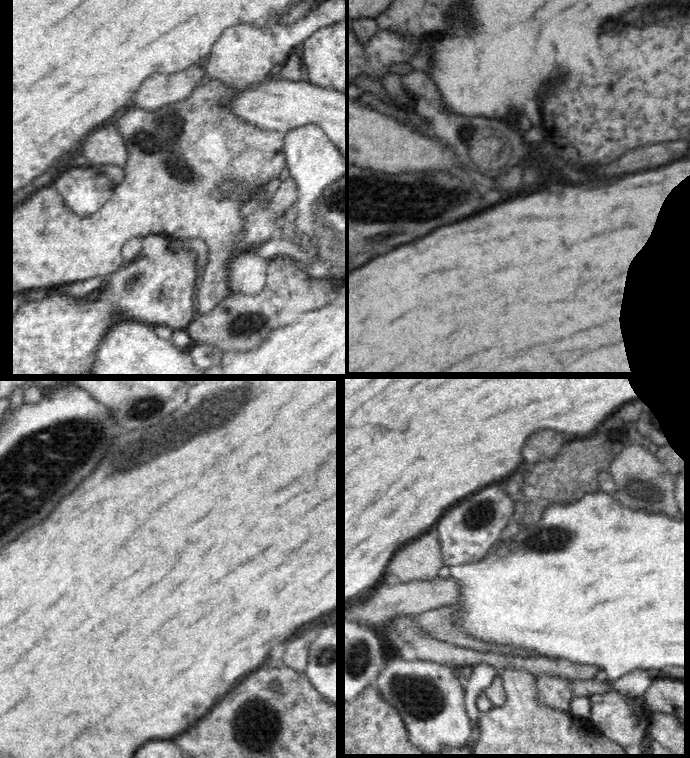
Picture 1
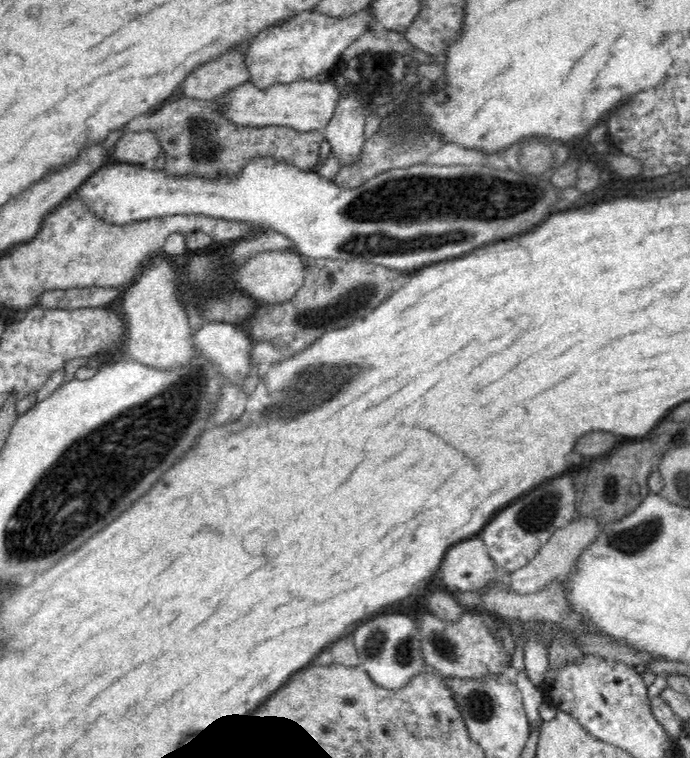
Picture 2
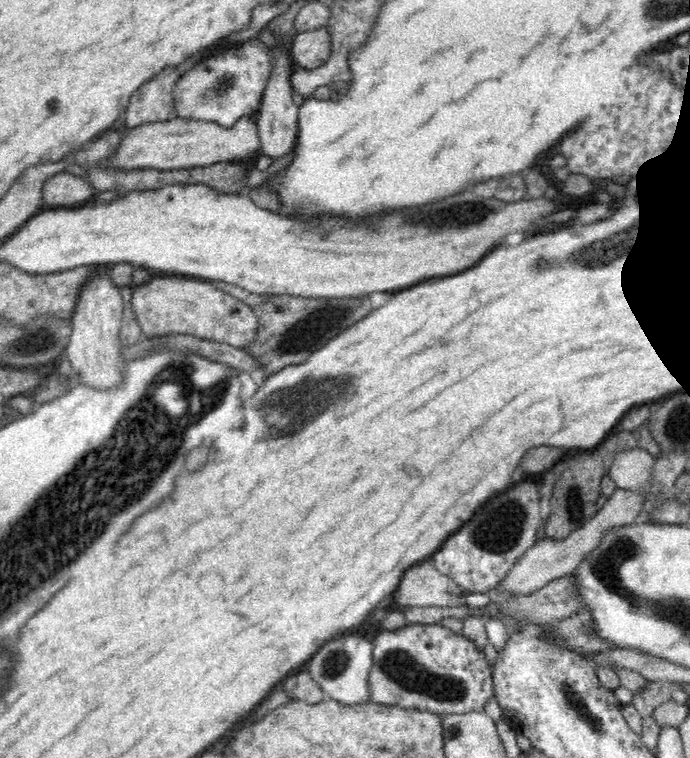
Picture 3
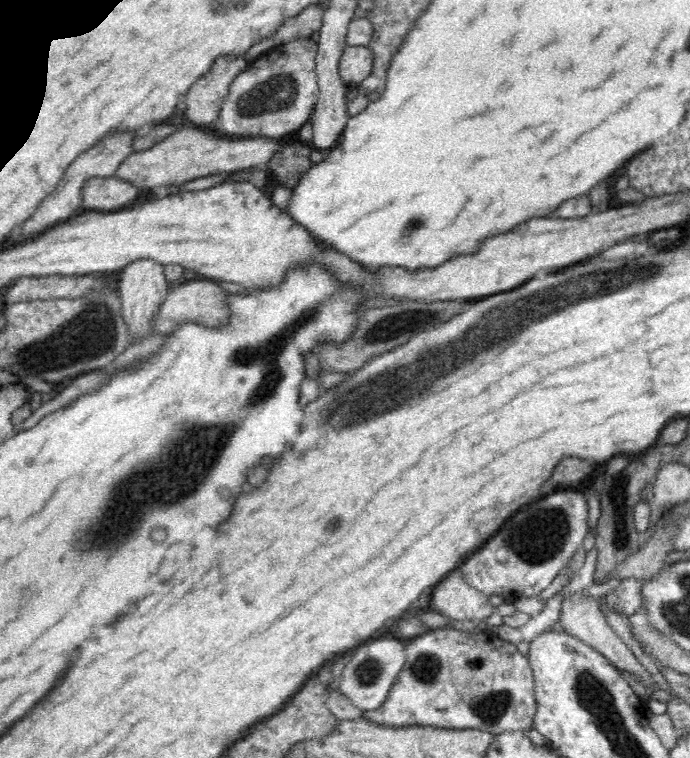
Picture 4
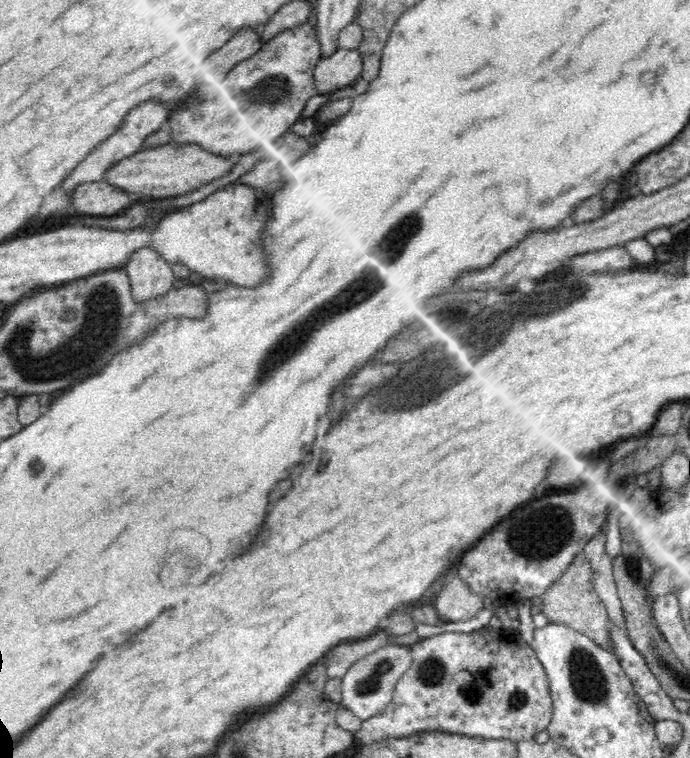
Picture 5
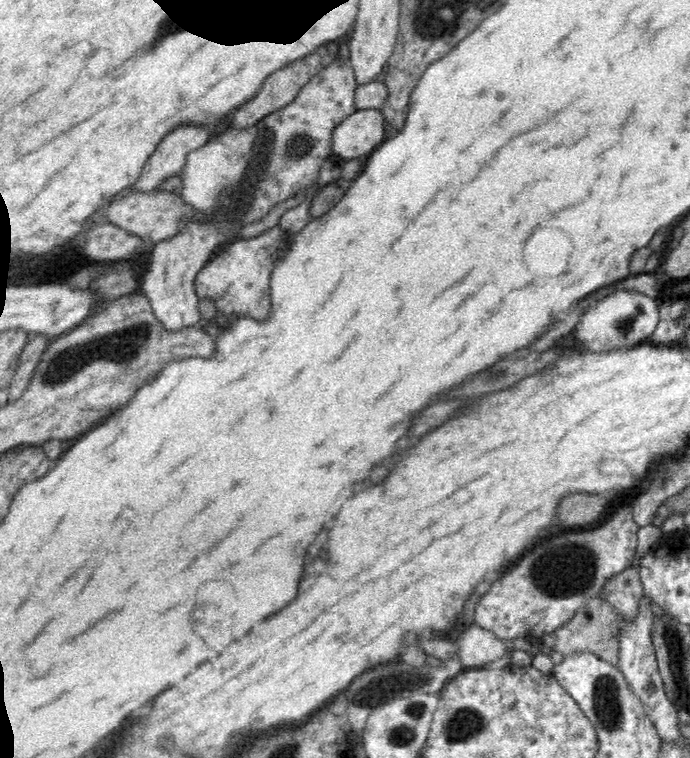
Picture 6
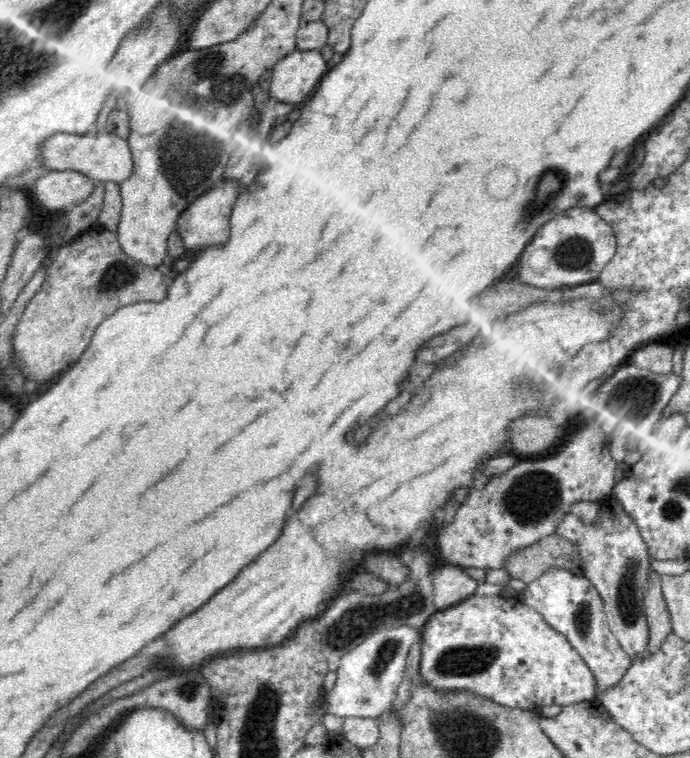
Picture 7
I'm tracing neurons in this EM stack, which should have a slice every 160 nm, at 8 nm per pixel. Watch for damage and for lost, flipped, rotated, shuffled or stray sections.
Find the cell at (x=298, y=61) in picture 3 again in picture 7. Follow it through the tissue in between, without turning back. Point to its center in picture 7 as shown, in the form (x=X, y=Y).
(x=295, y=78)

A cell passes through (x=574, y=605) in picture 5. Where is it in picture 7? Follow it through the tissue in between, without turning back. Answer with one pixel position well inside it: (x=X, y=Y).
(x=552, y=551)

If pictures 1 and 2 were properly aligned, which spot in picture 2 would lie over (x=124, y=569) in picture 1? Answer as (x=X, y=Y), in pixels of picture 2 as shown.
(x=178, y=562)

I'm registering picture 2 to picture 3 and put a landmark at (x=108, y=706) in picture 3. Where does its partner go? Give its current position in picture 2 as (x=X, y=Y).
(x=144, y=664)

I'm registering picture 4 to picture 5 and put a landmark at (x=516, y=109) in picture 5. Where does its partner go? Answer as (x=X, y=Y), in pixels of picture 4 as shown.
(x=520, y=113)

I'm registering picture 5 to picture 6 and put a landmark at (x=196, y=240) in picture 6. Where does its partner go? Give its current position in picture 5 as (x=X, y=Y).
(x=172, y=195)

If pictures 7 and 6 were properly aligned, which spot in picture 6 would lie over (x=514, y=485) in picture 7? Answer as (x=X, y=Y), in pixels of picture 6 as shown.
(x=542, y=551)

